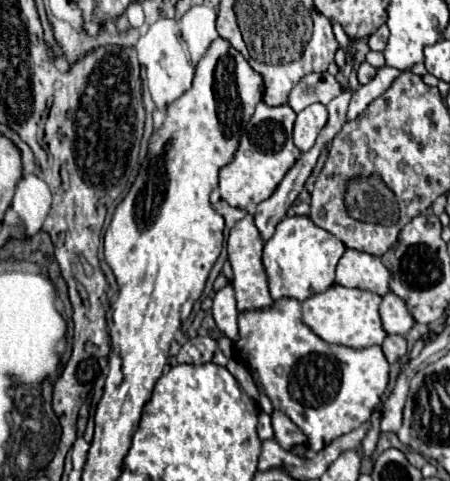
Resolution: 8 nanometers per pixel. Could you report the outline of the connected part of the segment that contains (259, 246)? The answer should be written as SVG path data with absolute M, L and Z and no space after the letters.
M247 214L243 220L239 220L229 234L229 260L233 266L233 288L235 288L235 296L237 296L237 308L239 310L247 310L247 308L257 308L257 306L271 306L273 298L269 294L267 288L267 274L261 262L261 252L263 252L265 240L261 238L259 230L253 224L253 216Z

